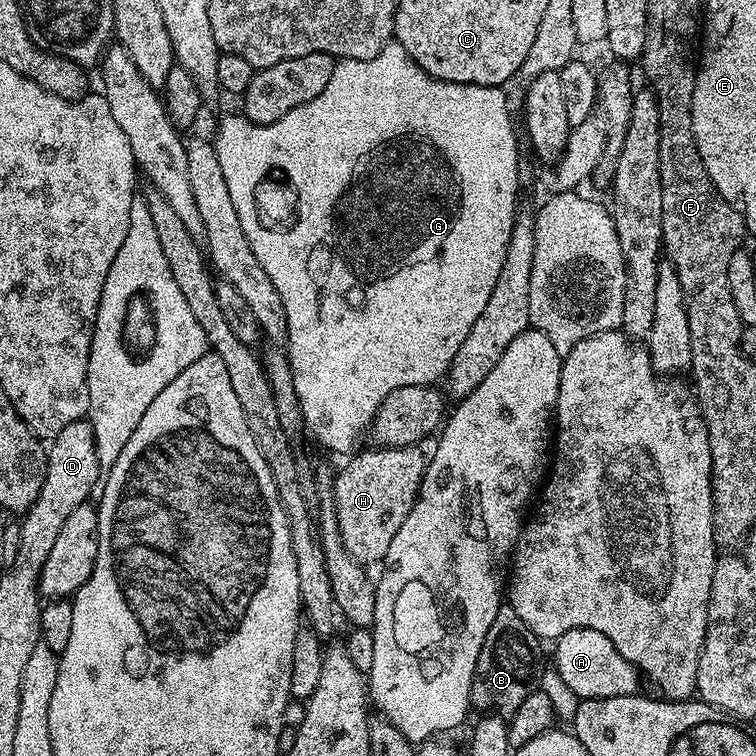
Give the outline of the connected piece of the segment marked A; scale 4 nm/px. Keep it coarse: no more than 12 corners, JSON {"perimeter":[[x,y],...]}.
{"perimeter":[[598,630],[556,637],[554,671],[581,700],[634,696],[642,673]]}

